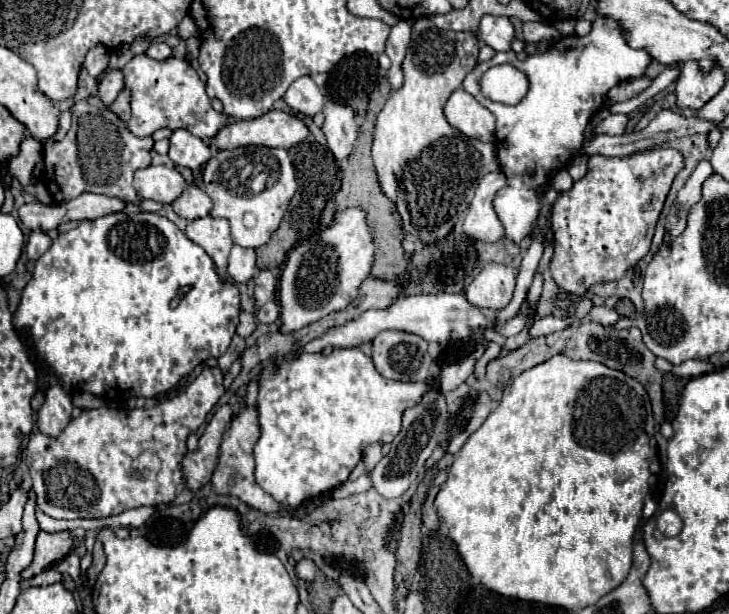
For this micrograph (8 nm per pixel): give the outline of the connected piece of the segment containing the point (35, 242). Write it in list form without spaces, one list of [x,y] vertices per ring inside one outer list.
[[[30,232],[28,236],[28,244],[26,244],[26,256],[30,260],[38,260],[42,256],[42,252],[46,252],[46,248],[50,248],[52,240],[46,232]]]

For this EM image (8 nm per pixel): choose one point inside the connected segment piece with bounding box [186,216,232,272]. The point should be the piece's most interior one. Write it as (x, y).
(213, 234)

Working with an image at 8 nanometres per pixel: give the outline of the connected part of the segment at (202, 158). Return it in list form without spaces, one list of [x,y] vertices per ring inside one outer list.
[[[174,130],[170,138],[170,160],[178,166],[198,170],[212,156],[212,148],[208,142],[190,134],[188,130]]]

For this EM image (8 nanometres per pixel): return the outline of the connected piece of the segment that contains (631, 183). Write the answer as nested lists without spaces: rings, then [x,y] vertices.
[[[652,148],[630,156],[590,156],[588,172],[574,182],[574,188],[562,192],[554,202],[552,232],[554,254],[550,260],[550,272],[556,284],[574,296],[586,294],[592,284],[604,284],[620,280],[648,250],[654,236],[658,216],[672,186],[674,176],[684,168],[684,154],[674,148]]]

